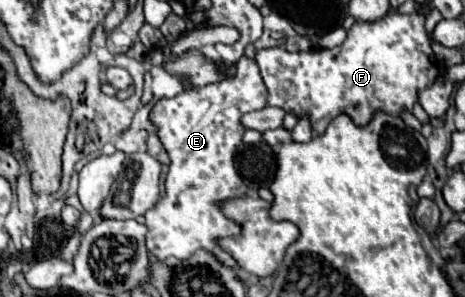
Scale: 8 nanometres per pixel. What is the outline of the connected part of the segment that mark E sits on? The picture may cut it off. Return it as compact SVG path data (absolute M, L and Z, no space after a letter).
M246 56L238 60L238 72L234 78L220 80L216 84L208 84L202 88L188 88L176 94L174 98L162 98L154 104L150 112L150 122L158 128L158 138L170 156L170 170L166 176L166 196L156 204L156 208L144 214L146 228L148 228L146 246L152 256L156 258L174 256L178 260L186 260L194 252L204 248L204 250L210 250L224 266L230 266L234 270L238 268L234 258L218 246L218 238L240 234L240 226L222 214L220 204L230 198L248 196L248 186L242 182L240 174L234 168L234 154L236 154L236 148L242 144L242 134L246 130L240 118L242 114L260 110L264 106L266 106L266 84L262 82L258 64Z

